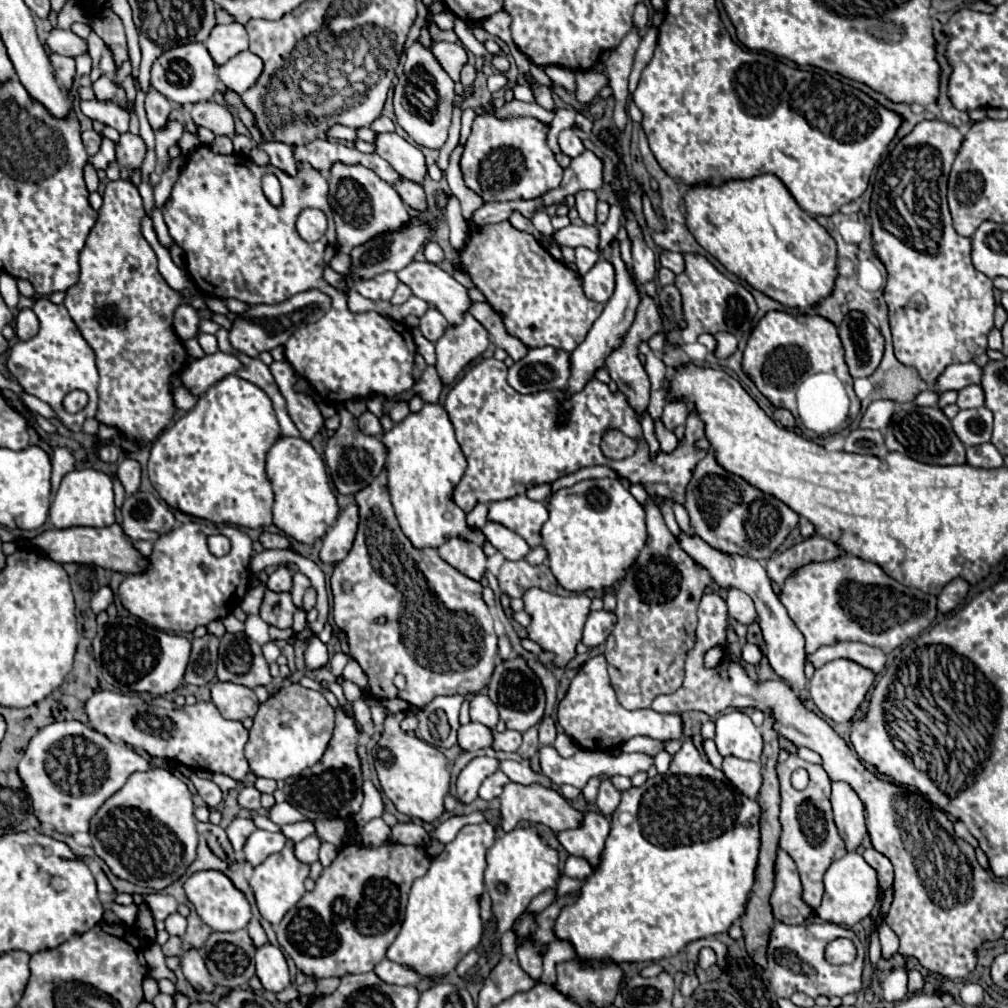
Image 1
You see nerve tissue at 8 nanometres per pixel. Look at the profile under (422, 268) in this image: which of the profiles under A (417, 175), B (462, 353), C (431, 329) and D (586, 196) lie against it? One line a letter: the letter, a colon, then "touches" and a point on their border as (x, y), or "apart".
A: apart
B: touches (460, 322)
C: touches (442, 314)
D: apart

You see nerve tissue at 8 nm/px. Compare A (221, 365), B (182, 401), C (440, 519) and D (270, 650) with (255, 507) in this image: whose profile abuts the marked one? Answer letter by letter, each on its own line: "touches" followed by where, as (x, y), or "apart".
A: touches (216, 383)
B: touches (194, 405)
C: apart
D: apart

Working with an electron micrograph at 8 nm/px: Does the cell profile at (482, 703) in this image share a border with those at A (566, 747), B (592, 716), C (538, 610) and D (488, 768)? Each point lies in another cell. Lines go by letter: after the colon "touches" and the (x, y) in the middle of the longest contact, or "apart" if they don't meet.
A: apart
B: apart
C: apart
D: apart

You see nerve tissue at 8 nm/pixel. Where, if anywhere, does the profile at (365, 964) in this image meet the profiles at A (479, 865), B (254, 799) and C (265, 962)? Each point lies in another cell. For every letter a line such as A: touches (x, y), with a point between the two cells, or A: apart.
A: touches (405, 908)
B: apart
C: touches (283, 951)

